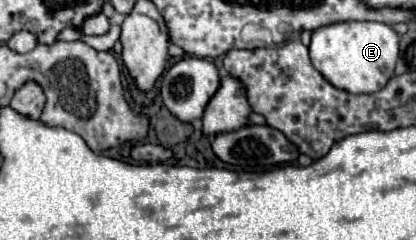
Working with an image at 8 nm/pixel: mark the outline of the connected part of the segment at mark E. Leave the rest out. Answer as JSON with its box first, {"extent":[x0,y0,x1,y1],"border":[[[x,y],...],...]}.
{"extent":[309,21,400,93],"border":[[[345,21],[313,31],[309,55],[313,67],[337,89],[349,93],[375,93],[391,79],[400,57],[400,37],[385,23]]]}

